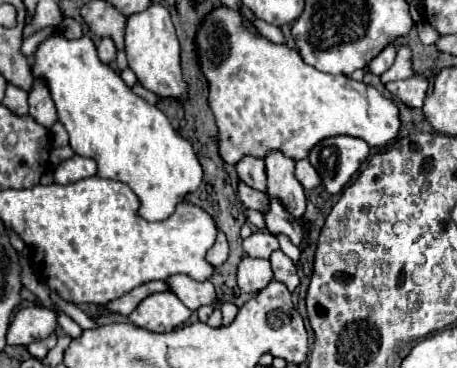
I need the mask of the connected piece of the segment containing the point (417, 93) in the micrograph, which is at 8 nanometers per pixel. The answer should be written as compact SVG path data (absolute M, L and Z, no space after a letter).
M413 76L407 80L397 80L397 82L387 82L385 88L395 94L405 106L409 108L421 108L423 106L423 98L427 94L427 80Z

